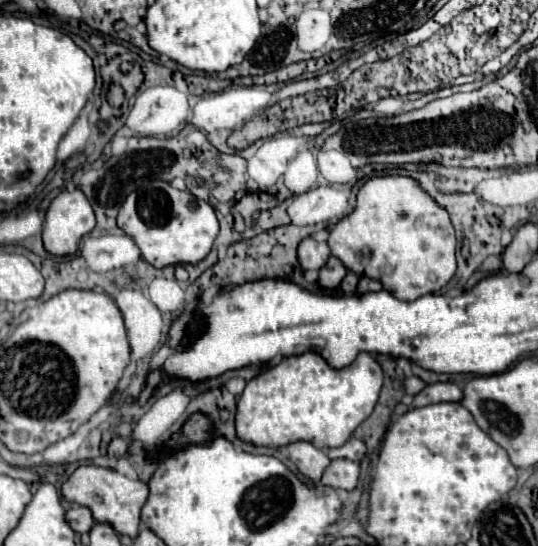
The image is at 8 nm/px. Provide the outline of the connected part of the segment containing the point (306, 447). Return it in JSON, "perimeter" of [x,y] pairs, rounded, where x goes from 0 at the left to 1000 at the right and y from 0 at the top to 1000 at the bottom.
{"perimeter":[[[545,810],[533,821],[537,821],[541,842],[552,850],[556,864],[567,868],[571,875],[578,875],[582,883],[593,883],[604,857],[615,846],[615,839],[600,824],[586,821],[578,810]]]}

